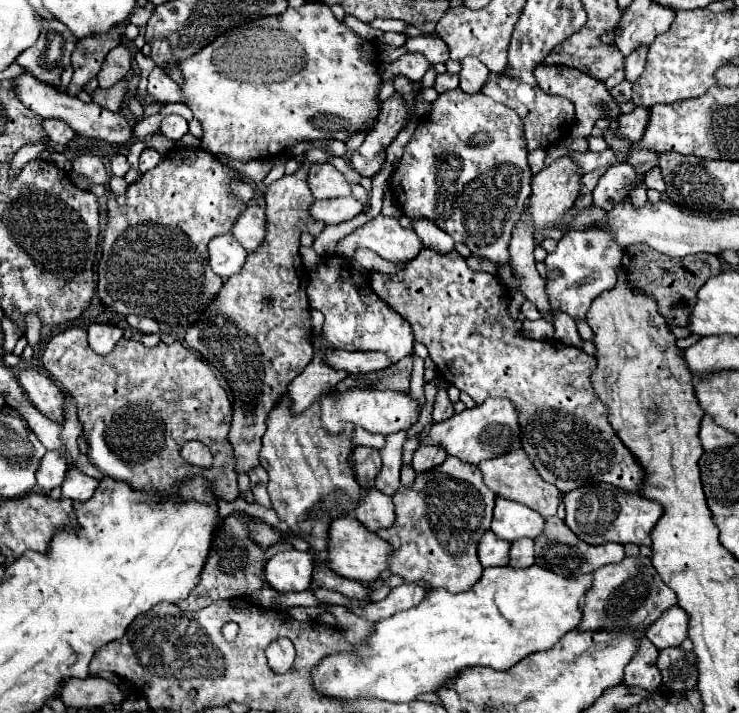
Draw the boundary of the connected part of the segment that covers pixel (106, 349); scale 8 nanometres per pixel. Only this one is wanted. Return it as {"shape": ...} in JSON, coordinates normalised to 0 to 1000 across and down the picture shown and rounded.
{"shape":[[[123,454],[118,466],[120,466],[120,485],[131,496],[147,496],[153,485],[166,474],[166,463],[150,454]]]}

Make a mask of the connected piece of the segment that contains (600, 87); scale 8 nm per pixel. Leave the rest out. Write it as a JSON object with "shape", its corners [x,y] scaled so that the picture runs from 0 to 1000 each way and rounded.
{"shape":[[[729,93],[724,98],[724,109],[729,115],[729,121],[740,129],[740,132],[754,132],[754,135],[765,135],[770,137],[775,146],[778,146],[778,171],[775,171],[775,180],[773,180],[773,191],[775,194],[797,194],[800,188],[800,180],[802,180],[802,171],[811,168],[811,165],[819,165],[819,168],[835,168],[840,163],[840,154],[838,154],[838,146],[827,137],[824,126],[819,123],[816,115],[783,101],[783,98],[775,98],[775,95],[765,95],[765,93]]]}

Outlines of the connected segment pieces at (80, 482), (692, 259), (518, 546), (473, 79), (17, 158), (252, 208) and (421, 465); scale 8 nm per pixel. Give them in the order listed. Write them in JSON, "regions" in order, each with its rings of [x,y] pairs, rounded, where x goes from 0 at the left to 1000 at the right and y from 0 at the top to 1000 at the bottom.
{"regions":[[[[93,656],[91,670],[88,670],[85,682],[83,682],[85,698],[115,704],[115,701],[120,701],[126,696],[126,690],[131,687],[131,679],[134,679],[134,673],[112,665],[104,656]]],[[[857,342],[857,345],[848,345],[843,353],[843,376],[848,379],[851,398],[884,415],[889,421],[894,443],[903,449],[903,457],[913,460],[913,457],[932,454],[935,435],[943,424],[943,410],[957,396],[959,387],[968,387],[976,381],[976,362],[968,356],[905,362],[900,356],[892,356],[889,351],[881,351],[881,345],[876,342]]],[[[702,755],[702,757],[691,760],[689,794],[713,797],[721,788],[724,788],[724,774],[721,774],[721,757],[719,755]]],[[[629,81],[629,87],[624,90],[621,123],[629,132],[648,132],[659,115],[659,107],[662,107],[662,98],[659,93],[654,93],[654,87],[648,87],[645,81]]],[[[37,202],[37,205],[31,205],[31,208],[18,219],[18,224],[15,224],[15,230],[12,230],[14,250],[20,250],[20,247],[26,244],[26,238],[28,238],[39,224],[53,222],[58,210],[61,210],[58,202]]],[[[337,286],[321,303],[313,328],[334,353],[342,353],[356,339],[356,323],[359,323],[359,295],[350,292],[348,286]]],[[[567,626],[559,640],[559,659],[564,665],[572,665],[589,654],[594,654],[602,645],[602,631],[597,626]]]]}

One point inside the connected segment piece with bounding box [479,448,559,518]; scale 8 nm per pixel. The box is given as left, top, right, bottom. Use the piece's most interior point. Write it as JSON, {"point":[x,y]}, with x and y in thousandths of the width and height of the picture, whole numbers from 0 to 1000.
{"point":[693,668]}

